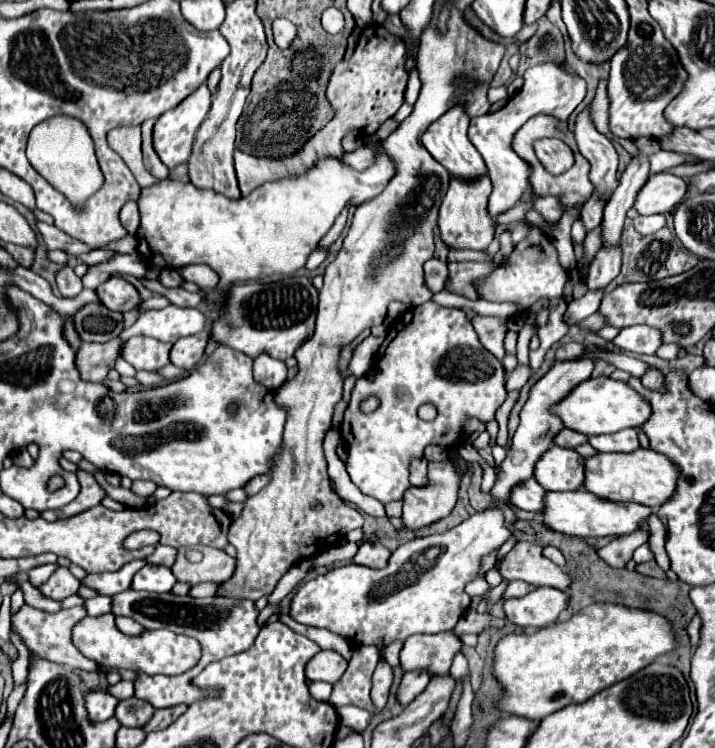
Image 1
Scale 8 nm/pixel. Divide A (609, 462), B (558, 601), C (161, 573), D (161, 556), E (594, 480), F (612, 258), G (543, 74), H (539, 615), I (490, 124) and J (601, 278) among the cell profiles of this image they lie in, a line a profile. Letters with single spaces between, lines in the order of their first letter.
A E
B H
C
D
F J
G I

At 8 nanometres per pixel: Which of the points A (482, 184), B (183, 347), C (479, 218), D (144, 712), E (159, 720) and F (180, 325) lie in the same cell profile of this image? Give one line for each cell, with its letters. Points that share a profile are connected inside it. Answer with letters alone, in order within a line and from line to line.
A C
B
D
E
F

